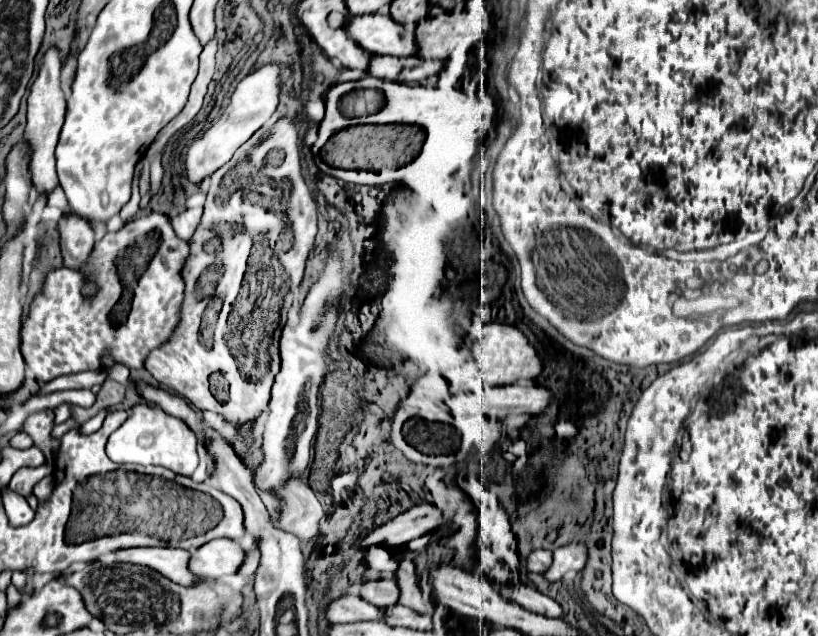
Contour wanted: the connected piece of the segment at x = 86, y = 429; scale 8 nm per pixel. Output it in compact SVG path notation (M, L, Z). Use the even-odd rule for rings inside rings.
M101 411L101 413L95 415L93 419L85 421L85 423L79 427L79 433L93 433L93 431L97 431L97 429L101 427L101 423L103 423L103 417L105 417L105 411Z

